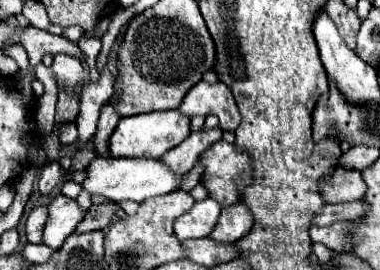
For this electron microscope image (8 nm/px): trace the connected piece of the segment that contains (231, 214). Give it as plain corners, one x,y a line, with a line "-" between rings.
235,203
231,207
225,207
221,211
221,217
219,217
219,223
215,227
215,231
211,233
211,239
215,241
223,241
223,243
235,243
239,241
243,235
249,233
253,225
253,215
251,211
247,209
245,203

